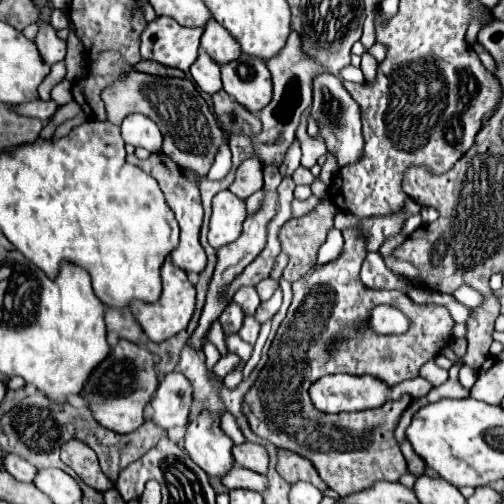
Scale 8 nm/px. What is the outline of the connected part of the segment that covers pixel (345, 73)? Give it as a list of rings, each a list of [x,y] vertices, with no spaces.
[[[346,66],[342,72],[340,72],[340,78],[342,80],[350,80],[350,82],[356,82],[356,84],[362,84],[364,82],[364,76],[362,76],[362,70],[356,68],[356,66]]]

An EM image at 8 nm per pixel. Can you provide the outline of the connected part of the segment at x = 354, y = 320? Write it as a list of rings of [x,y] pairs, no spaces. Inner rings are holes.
[[[346,228],[342,234],[342,256],[324,266],[314,266],[292,284],[292,304],[272,340],[266,366],[244,396],[242,412],[254,434],[272,442],[278,450],[292,450],[310,460],[328,488],[346,496],[368,488],[376,480],[396,482],[408,472],[400,446],[394,442],[394,428],[412,398],[402,396],[400,400],[386,402],[374,410],[330,416],[312,406],[308,398],[310,384],[326,374],[340,372],[378,376],[388,386],[414,378],[428,360],[438,356],[438,336],[450,336],[454,320],[448,310],[440,306],[432,306],[432,312],[426,310],[414,314],[414,302],[410,302],[410,298],[400,290],[366,288],[358,276],[360,264],[368,254],[366,238],[358,228]],[[378,304],[390,304],[402,312],[414,314],[410,330],[402,336],[378,336],[368,328],[358,328],[350,340],[350,348],[326,348],[328,340],[340,334],[342,328],[364,322],[370,310]]]

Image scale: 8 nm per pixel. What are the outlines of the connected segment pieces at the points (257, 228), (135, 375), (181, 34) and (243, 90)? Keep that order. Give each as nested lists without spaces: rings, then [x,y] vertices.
[[[264,166],[264,188],[266,188],[266,198],[264,198],[264,204],[262,204],[262,208],[260,208],[260,212],[258,214],[254,214],[252,218],[248,218],[246,222],[244,222],[244,232],[242,232],[242,236],[236,240],[236,242],[232,242],[232,244],[228,244],[228,246],[222,246],[220,250],[218,250],[218,264],[216,264],[216,270],[214,270],[214,276],[212,276],[212,282],[210,282],[210,290],[208,290],[208,296],[206,296],[206,306],[204,306],[204,312],[202,312],[202,316],[200,316],[200,324],[198,324],[198,328],[196,328],[196,332],[194,332],[194,338],[190,340],[192,342],[192,346],[196,346],[196,348],[200,348],[202,346],[202,342],[204,342],[204,336],[206,336],[206,332],[208,332],[208,328],[210,328],[210,324],[214,322],[214,320],[218,320],[220,318],[220,314],[222,314],[222,310],[228,306],[228,300],[224,298],[224,292],[226,292],[226,286],[262,252],[262,248],[264,248],[264,244],[266,244],[266,224],[272,220],[272,216],[276,214],[276,204],[278,204],[278,194],[276,194],[276,188],[278,188],[278,184],[280,184],[280,180],[282,180],[282,176],[280,176],[280,172],[278,172],[278,168],[270,168],[270,166]]]
[[[118,340],[118,344],[110,348],[110,356],[92,370],[82,390],[82,396],[100,426],[116,434],[128,434],[142,426],[144,406],[150,402],[156,386],[158,378],[154,374],[154,356],[140,344],[134,344],[130,340]]]
[[[158,16],[140,34],[142,60],[154,60],[188,72],[198,58],[200,36],[202,28],[186,28],[172,18]]]
[[[244,52],[238,60],[222,66],[222,84],[224,90],[252,114],[258,114],[272,98],[272,80],[264,60]]]

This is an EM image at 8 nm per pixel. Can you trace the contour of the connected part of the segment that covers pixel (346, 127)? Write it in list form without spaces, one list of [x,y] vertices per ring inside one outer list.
[[[332,74],[316,76],[316,80],[312,80],[312,94],[314,94],[314,100],[310,106],[310,114],[318,122],[320,134],[324,138],[328,150],[338,158],[338,166],[342,168],[342,166],[348,166],[348,164],[360,160],[362,148],[364,148],[364,140],[362,140],[362,132],[360,132],[362,130],[360,108],[352,100],[352,96],[348,94],[348,90],[340,82],[340,78],[336,78]]]

